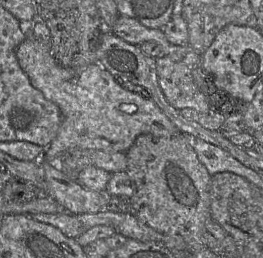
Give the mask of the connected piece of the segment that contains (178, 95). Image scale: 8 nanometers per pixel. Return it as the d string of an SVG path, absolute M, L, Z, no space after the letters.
M164 55L156 58L156 70L161 90L172 107L192 108L200 114L211 109L207 97L194 82L192 68Z

